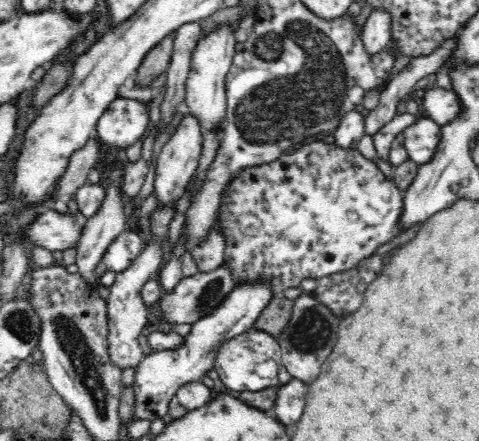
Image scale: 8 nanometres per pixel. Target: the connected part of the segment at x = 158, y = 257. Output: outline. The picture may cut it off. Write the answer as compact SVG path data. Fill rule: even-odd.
M158 208L152 213L153 220L153 234L150 234L151 229L147 229L145 237L148 244L145 252L130 264L130 266L117 273L116 280L109 286L109 295L105 299L105 307L107 308L107 325L109 326L109 333L107 334L107 349L109 350L109 359L114 366L119 370L130 370L130 368L137 368L138 364L142 362L145 357L142 351L142 346L138 341L141 333L149 329L151 322L151 310L144 306L141 299L140 289L145 282L158 276L160 270L160 261L163 259L163 254L160 244L156 241L154 234L162 237L168 237L168 224L174 214L175 208Z

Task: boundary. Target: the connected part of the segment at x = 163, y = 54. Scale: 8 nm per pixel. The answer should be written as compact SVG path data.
M177 30L170 31L146 53L133 77L134 86L149 86L150 79L169 68L172 52L174 52L173 42L176 32Z

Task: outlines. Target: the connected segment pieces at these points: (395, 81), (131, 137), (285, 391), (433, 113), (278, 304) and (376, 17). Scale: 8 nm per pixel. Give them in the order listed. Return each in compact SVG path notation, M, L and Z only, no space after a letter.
M448 38L438 50L428 56L420 56L411 60L392 80L385 86L380 105L372 110L364 120L365 134L374 137L384 125L391 122L397 115L397 106L400 99L418 86L422 85L427 74L436 73L442 61L451 53L455 42Z
M118 97L98 120L96 137L102 144L126 149L140 139L148 122L148 110L141 102Z
M292 379L282 390L278 390L278 404L274 404L271 412L276 412L278 420L284 424L296 424L304 412L304 396L306 384L302 380Z
M437 87L426 91L423 100L429 118L440 126L448 126L463 116L463 103L453 90Z
M281 295L274 296L270 304L262 310L260 318L257 318L254 328L280 338L282 330L290 322L294 300L286 299Z
M374 10L369 15L360 35L365 52L374 56L389 46L391 41L391 18L383 10Z

